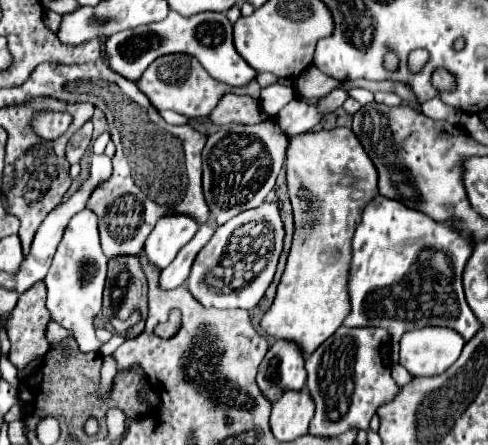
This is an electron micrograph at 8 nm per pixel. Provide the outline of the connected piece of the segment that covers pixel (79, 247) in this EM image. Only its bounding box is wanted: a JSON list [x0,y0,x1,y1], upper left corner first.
[45,209,107,351]

